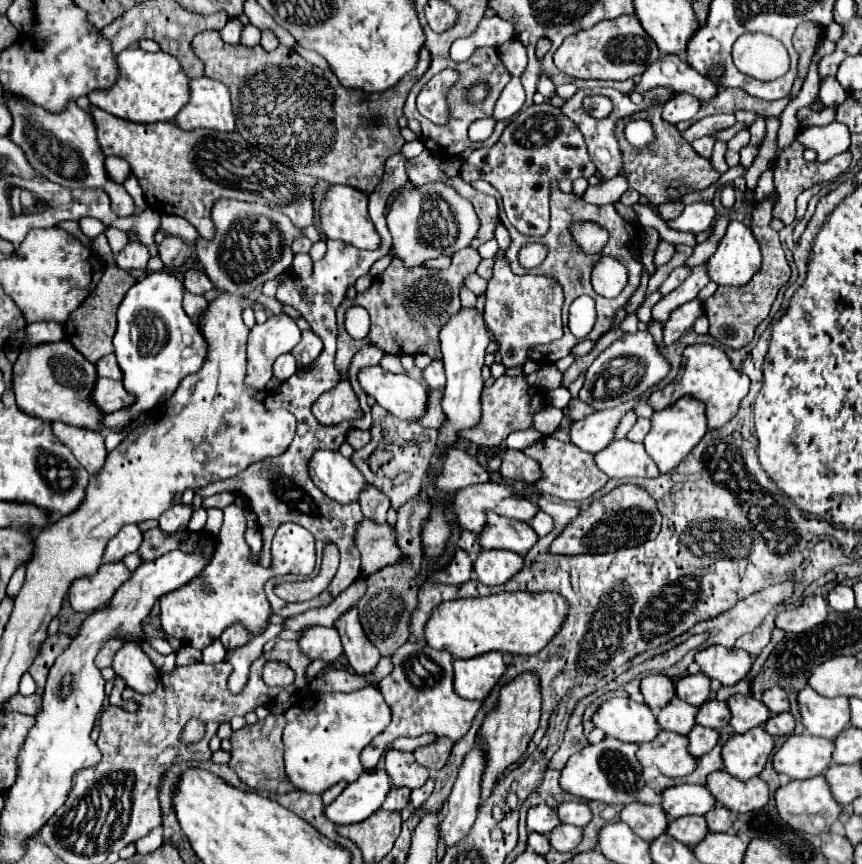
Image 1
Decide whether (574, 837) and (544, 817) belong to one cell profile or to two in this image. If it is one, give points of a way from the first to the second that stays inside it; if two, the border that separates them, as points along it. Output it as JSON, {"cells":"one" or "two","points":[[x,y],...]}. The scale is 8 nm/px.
{"cells":"two","points":[[547,836],[555,827],[557,827],[557,825],[560,824]]}

